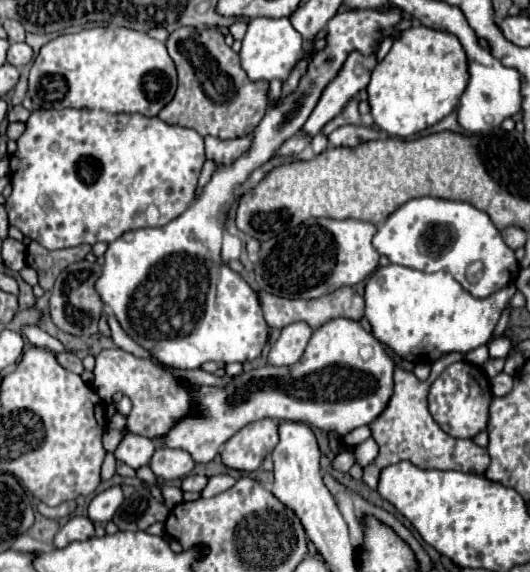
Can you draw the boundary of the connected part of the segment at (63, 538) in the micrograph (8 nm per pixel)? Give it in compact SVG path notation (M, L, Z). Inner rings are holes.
M72 516L62 528L60 532L56 534L54 538L54 546L56 548L64 548L68 546L70 542L76 542L76 540L88 540L94 536L94 524L90 518L86 516Z

